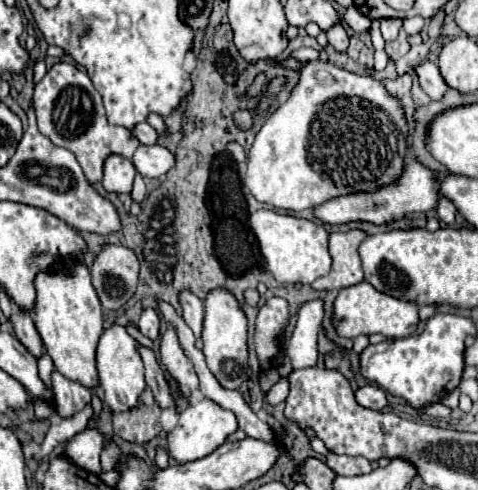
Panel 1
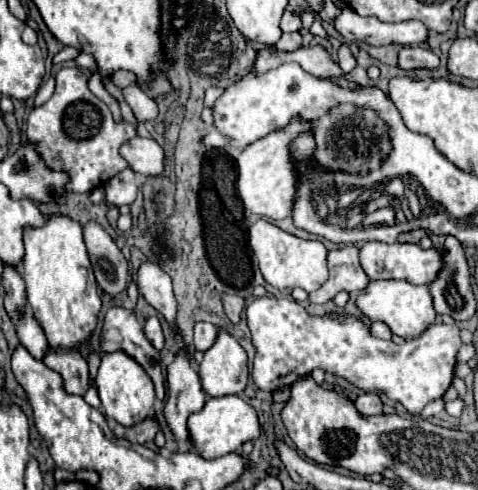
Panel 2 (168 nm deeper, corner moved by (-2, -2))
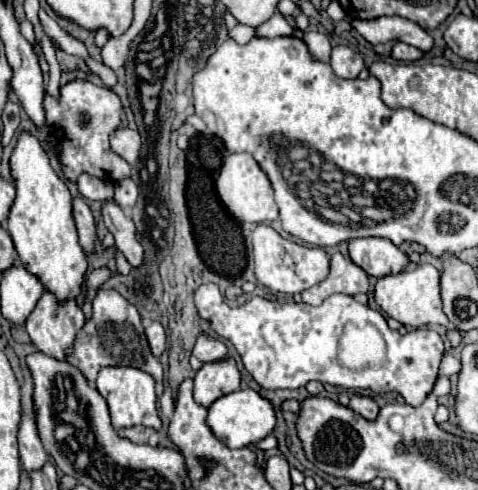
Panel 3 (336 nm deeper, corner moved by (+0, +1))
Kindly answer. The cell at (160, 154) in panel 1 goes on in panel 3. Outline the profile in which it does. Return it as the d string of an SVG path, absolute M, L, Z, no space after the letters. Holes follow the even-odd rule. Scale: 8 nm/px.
M117 128L113 132L113 136L109 136L111 142L111 150L115 154L119 154L121 158L125 158L129 164L133 164L139 158L139 150L141 150L141 136L137 130L131 128Z

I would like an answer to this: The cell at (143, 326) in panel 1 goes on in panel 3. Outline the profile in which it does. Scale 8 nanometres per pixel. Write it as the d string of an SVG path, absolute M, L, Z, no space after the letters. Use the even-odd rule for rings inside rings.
M151 322L147 328L145 328L145 334L147 334L147 340L149 340L149 346L151 346L151 352L155 358L159 358L167 346L167 338L165 338L165 330L159 322Z

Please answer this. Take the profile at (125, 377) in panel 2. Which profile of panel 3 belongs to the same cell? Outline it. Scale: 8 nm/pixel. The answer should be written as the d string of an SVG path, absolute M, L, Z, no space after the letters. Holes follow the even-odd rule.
M129 366L103 368L97 376L97 390L101 392L101 396L109 404L111 424L113 424L115 430L131 428L131 426L137 426L137 424L143 424L143 426L149 426L149 428L155 428L155 430L161 428L161 420L159 420L159 414L157 414L155 380L147 372L141 372L141 370L129 368Z

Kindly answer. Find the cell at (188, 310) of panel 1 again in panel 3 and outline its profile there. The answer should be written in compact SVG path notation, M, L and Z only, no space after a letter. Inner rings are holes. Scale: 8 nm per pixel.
M199 334L193 356L197 356L201 362L221 362L227 358L227 348L221 340L213 340L207 334Z

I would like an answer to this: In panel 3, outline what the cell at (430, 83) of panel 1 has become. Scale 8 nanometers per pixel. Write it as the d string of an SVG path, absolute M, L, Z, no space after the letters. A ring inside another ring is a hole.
M395 42L391 56L395 60L399 60L399 62L415 62L415 60L423 58L423 52L419 48L415 48L415 46L405 44L405 42Z

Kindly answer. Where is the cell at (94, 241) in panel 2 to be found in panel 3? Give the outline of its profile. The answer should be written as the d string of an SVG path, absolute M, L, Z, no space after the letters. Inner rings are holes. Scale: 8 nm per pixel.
M81 196L73 198L73 220L79 232L79 244L83 246L85 252L89 252L95 240L95 220L89 206L83 202Z

